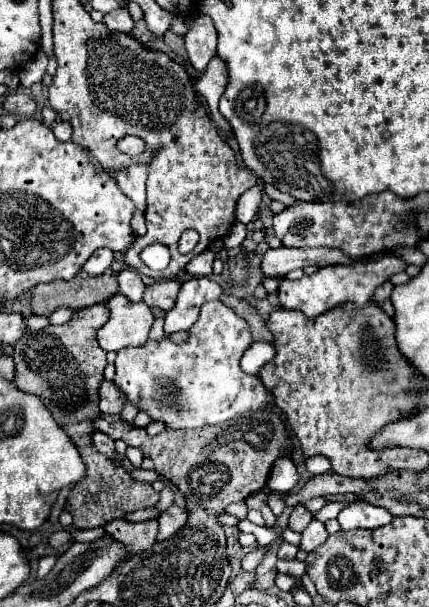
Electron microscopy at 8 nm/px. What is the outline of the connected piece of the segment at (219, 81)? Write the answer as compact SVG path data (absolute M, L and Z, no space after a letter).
M215 57L211 59L211 71L203 73L199 81L195 81L195 89L207 99L210 117L216 127L228 133L233 133L228 121L219 111L218 104L227 86L227 68L223 67Z

